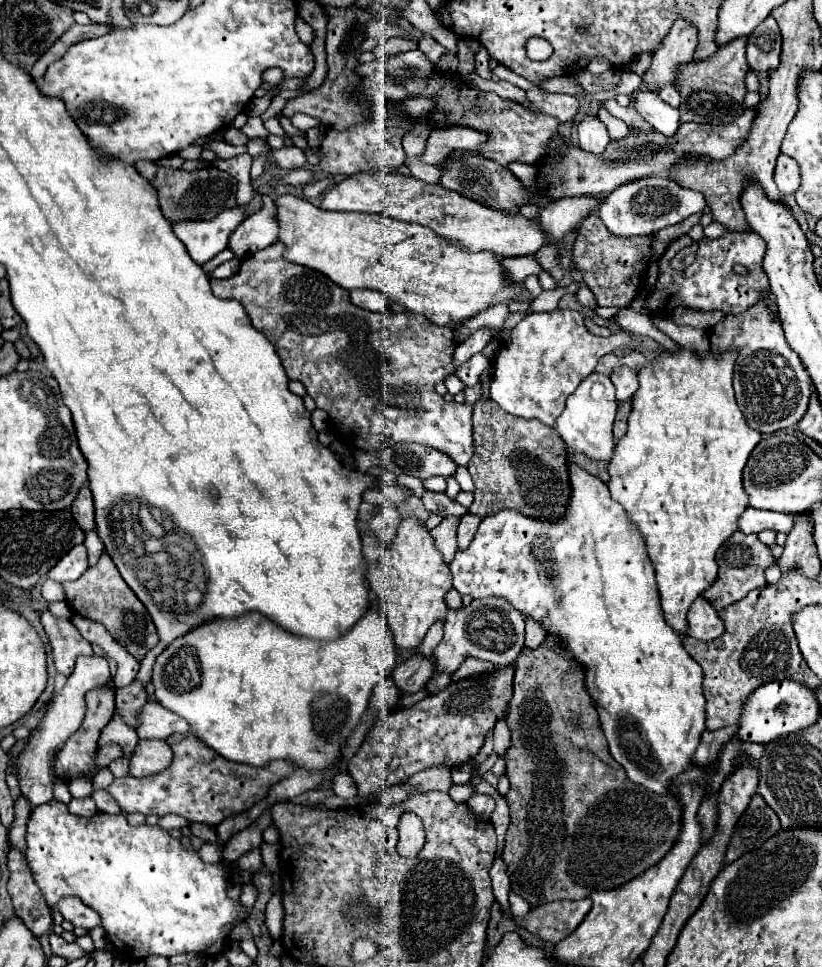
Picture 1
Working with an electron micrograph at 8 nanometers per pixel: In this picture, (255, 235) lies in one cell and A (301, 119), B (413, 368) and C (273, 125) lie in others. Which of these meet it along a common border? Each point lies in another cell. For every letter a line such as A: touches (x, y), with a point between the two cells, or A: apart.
A: apart
B: touches (260, 249)
C: apart

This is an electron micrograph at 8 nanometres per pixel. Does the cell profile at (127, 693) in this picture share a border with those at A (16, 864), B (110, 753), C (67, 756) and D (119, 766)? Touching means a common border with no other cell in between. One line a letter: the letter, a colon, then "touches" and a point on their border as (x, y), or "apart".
A: apart
B: apart
C: touches (114, 699)
D: apart

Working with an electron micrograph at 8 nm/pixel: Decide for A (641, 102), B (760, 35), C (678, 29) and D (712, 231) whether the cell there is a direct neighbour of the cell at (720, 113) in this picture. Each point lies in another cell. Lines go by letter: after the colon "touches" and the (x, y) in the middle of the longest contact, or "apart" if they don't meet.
A: touches (679, 116)
B: touches (745, 52)
C: touches (679, 71)
D: apart

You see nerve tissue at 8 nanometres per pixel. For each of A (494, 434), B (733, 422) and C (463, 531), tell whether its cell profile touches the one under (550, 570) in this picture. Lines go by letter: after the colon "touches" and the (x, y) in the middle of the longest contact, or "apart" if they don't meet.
A: touches (538, 518)
B: touches (648, 559)
C: touches (472, 538)

